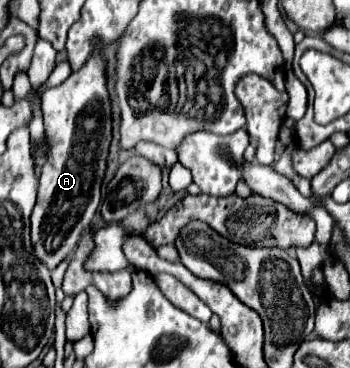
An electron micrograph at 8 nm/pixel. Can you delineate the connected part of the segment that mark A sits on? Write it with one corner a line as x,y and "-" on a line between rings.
95,52
81,70
73,72
63,84
55,88
47,88
41,94
41,110
45,118
45,132
51,142
47,164
39,176
39,194
37,204
31,214
31,246
35,256
45,262
49,270
55,270
59,262
63,262
79,242
83,228
93,220
99,200
101,200
101,180
105,176
107,154
111,144
111,108
109,108
109,92
105,88
105,64
101,60
101,52

